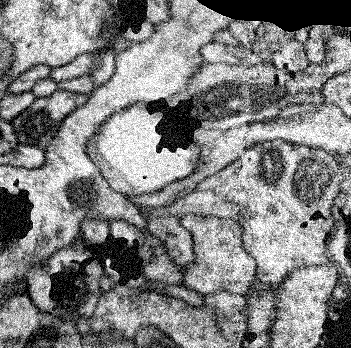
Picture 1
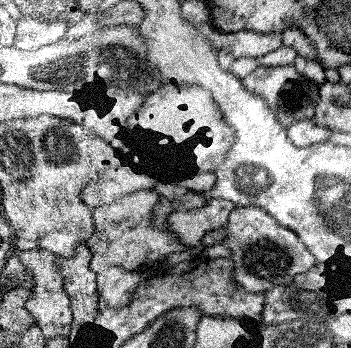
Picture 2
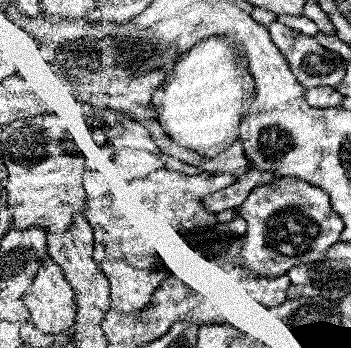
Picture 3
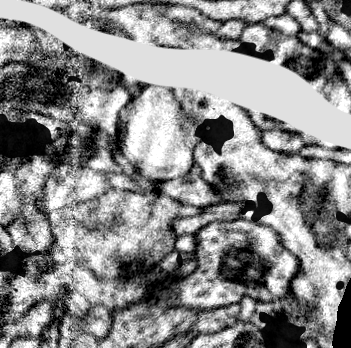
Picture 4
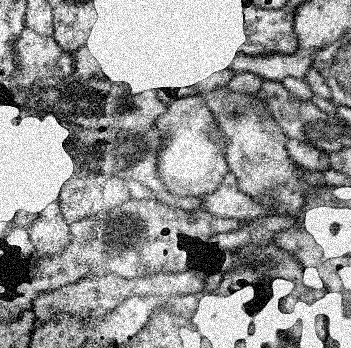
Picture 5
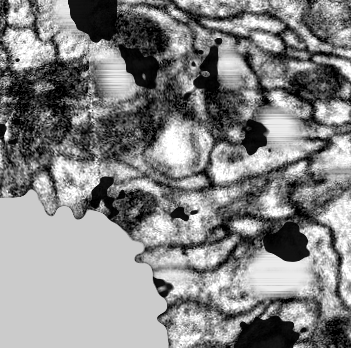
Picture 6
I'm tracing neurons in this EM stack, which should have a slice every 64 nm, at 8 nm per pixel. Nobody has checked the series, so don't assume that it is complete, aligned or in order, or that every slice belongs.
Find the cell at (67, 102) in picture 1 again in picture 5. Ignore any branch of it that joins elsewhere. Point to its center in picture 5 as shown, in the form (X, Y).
(300, 120)

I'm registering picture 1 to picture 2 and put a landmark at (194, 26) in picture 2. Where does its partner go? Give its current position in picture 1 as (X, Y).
(140, 46)

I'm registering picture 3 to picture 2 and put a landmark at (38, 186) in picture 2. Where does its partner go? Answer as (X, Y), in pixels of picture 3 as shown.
(43, 169)

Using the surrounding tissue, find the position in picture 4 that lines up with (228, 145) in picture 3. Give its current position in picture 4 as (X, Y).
(183, 169)

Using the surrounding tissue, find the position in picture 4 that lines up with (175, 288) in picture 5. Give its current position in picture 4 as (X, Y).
(147, 287)

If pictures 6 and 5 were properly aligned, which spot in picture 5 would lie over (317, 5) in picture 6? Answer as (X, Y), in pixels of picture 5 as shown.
(347, 55)

